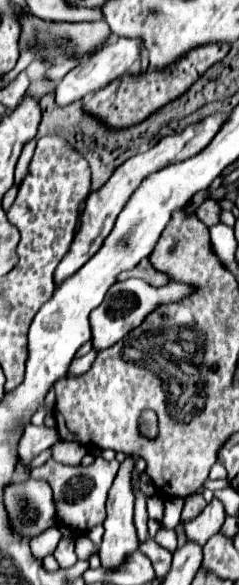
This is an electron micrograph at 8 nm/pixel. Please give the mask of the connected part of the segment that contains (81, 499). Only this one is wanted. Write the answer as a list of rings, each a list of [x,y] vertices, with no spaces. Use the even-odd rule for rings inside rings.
[[[96,457],[90,467],[70,467],[56,461],[48,461],[42,467],[32,469],[34,479],[46,479],[54,493],[54,505],[58,507],[58,521],[70,527],[76,533],[86,533],[96,525],[102,525],[106,519],[106,495],[110,491],[110,483],[114,483],[114,475],[118,473],[120,461],[104,461]]]

